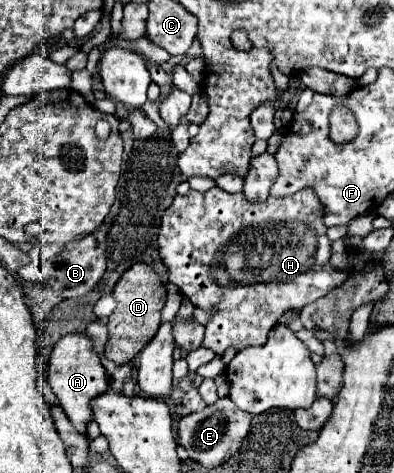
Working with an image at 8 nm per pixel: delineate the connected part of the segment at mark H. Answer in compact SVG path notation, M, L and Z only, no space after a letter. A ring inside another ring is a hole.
M219 187L205 193L191 189L187 195L173 199L161 219L159 255L169 267L171 283L209 315L203 347L213 349L217 355L223 355L229 347L237 351L249 345L259 347L285 311L301 309L337 287L337 269L329 263L329 239L325 233L313 237L313 227L323 227L323 203L315 197L313 189L301 189L281 199L269 197L261 203L251 203L243 193L231 195Z

